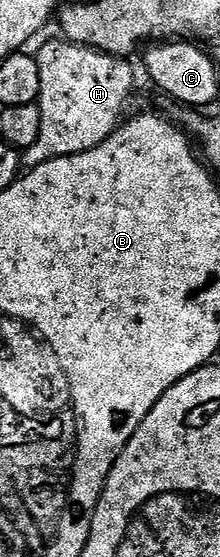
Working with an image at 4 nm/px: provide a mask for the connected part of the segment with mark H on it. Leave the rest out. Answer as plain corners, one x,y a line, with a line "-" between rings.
66,38
51,40
37,52
41,70
41,94
38,106
42,110
41,138
22,153
24,165
34,166
62,156
76,156
101,146
124,119
127,99
135,88
135,72
131,60
110,56
83,44
72,44

